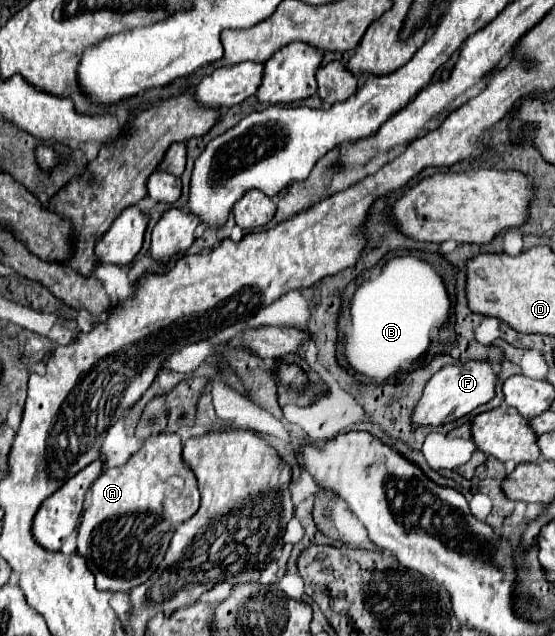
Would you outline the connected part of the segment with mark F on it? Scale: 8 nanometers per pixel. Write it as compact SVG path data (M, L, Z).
M471 359L467 363L453 363L439 369L427 383L421 401L415 407L413 423L417 425L441 425L447 421L455 421L467 413L471 413L475 407L487 403L495 397L495 385L497 385L499 371L493 367L491 361L477 361Z

